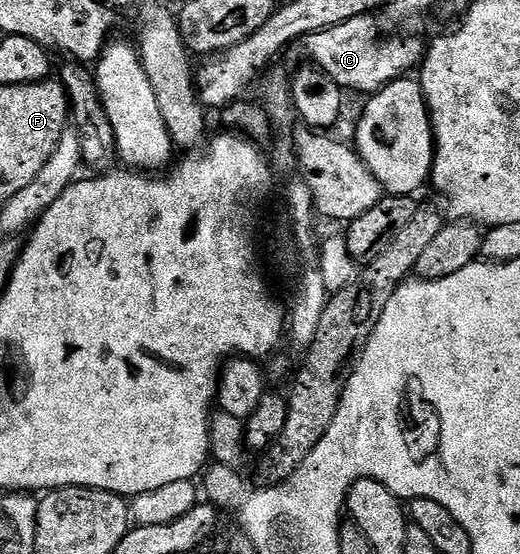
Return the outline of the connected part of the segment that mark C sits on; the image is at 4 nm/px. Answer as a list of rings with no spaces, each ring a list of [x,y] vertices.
[[[374,16],[354,17],[345,23],[337,23],[337,27],[329,27],[325,31],[317,31],[313,35],[302,38],[303,53],[308,57],[310,64],[318,68],[319,72],[329,75],[333,83],[337,83],[344,89],[362,95],[379,93],[391,81],[402,81],[408,75],[414,74],[422,66],[425,56],[425,41],[417,35],[391,35],[387,38],[379,37],[380,26]]]

